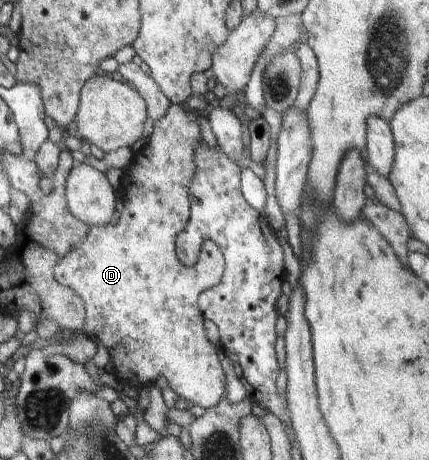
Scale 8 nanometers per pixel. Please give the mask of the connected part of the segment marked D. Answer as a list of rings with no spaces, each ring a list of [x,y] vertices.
[[[172,103],[168,109],[167,114],[153,122],[153,132],[149,136],[149,141],[138,152],[134,153],[131,162],[124,169],[124,176],[121,180],[121,193],[122,199],[120,199],[120,213],[119,222],[117,224],[109,224],[106,226],[88,226],[89,232],[87,236],[81,240],[79,248],[75,246],[68,254],[65,254],[53,268],[54,278],[65,288],[69,288],[71,292],[75,292],[79,296],[79,300],[83,300],[83,306],[85,310],[85,320],[83,320],[83,326],[79,330],[69,330],[69,328],[60,328],[58,342],[64,343],[68,341],[70,348],[72,344],[81,340],[93,342],[97,348],[103,346],[106,348],[109,354],[109,362],[113,364],[112,373],[116,376],[119,382],[123,383],[126,388],[133,386],[133,388],[139,390],[141,387],[150,386],[155,383],[158,377],[165,377],[170,384],[171,390],[175,392],[183,400],[193,403],[203,409],[211,409],[217,406],[221,400],[227,396],[226,386],[226,374],[220,365],[218,358],[211,340],[207,338],[204,317],[201,310],[198,308],[198,297],[207,289],[215,287],[221,281],[224,274],[226,265],[224,262],[223,254],[221,250],[215,245],[213,240],[203,240],[199,257],[197,262],[193,265],[183,265],[176,256],[176,238],[185,229],[185,226],[190,220],[190,196],[189,186],[193,181],[193,174],[195,174],[195,162],[193,162],[193,156],[195,156],[195,150],[199,148],[199,144],[202,144],[203,133],[199,130],[199,122],[197,122],[198,115],[185,106],[179,106]]]

